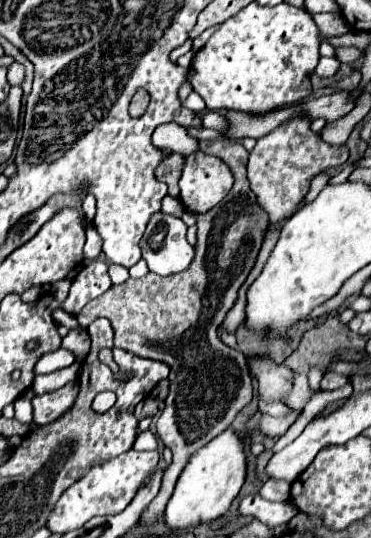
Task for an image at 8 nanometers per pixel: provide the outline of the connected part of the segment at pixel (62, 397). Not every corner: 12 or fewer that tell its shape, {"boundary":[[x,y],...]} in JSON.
{"boundary":[[77,383],[33,397],[33,421],[53,423],[75,403]]}

